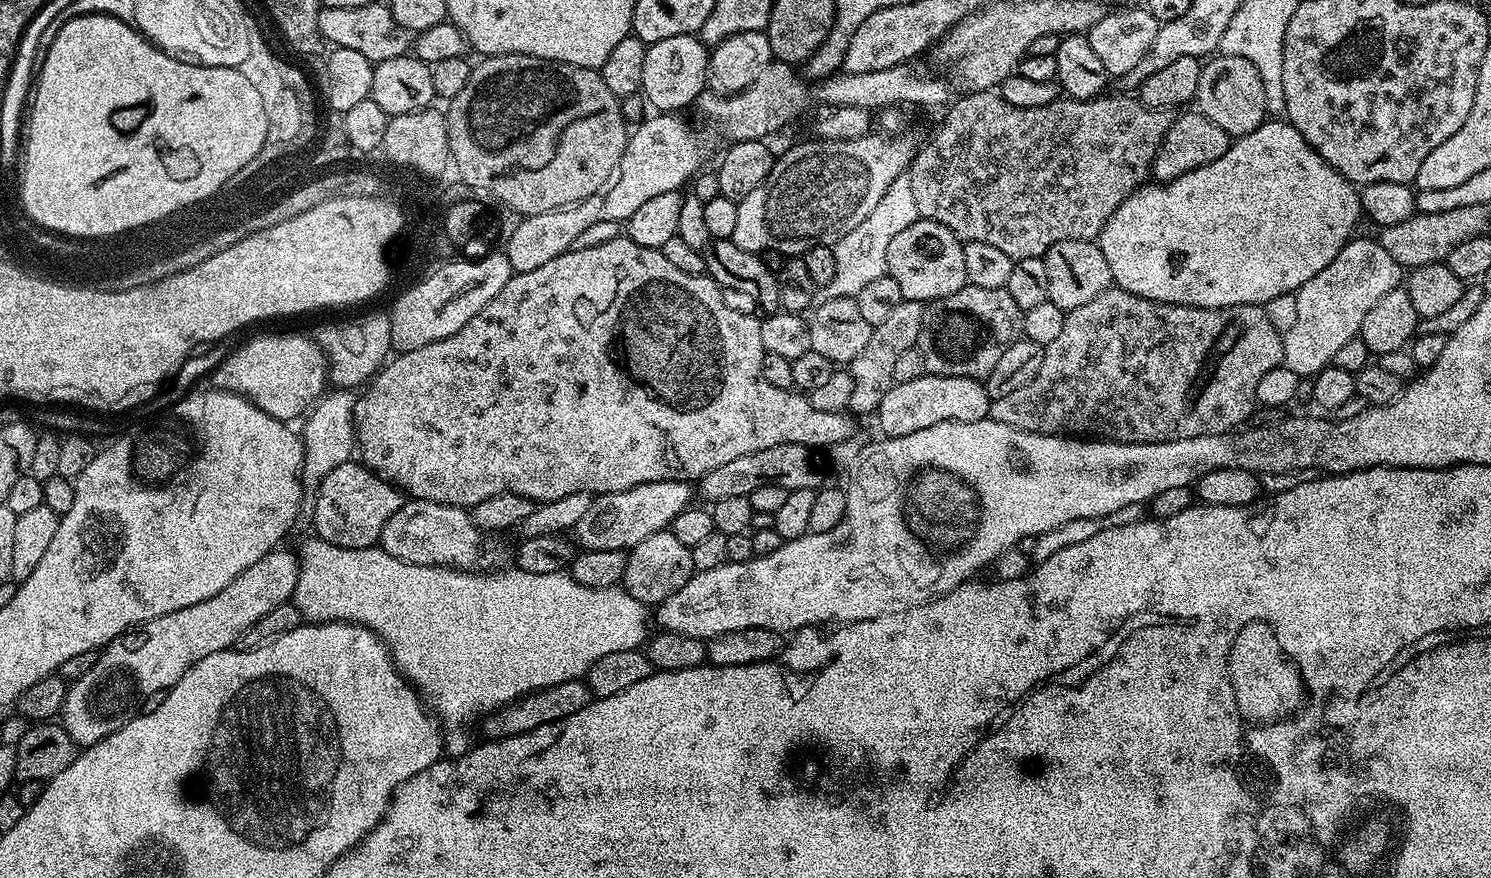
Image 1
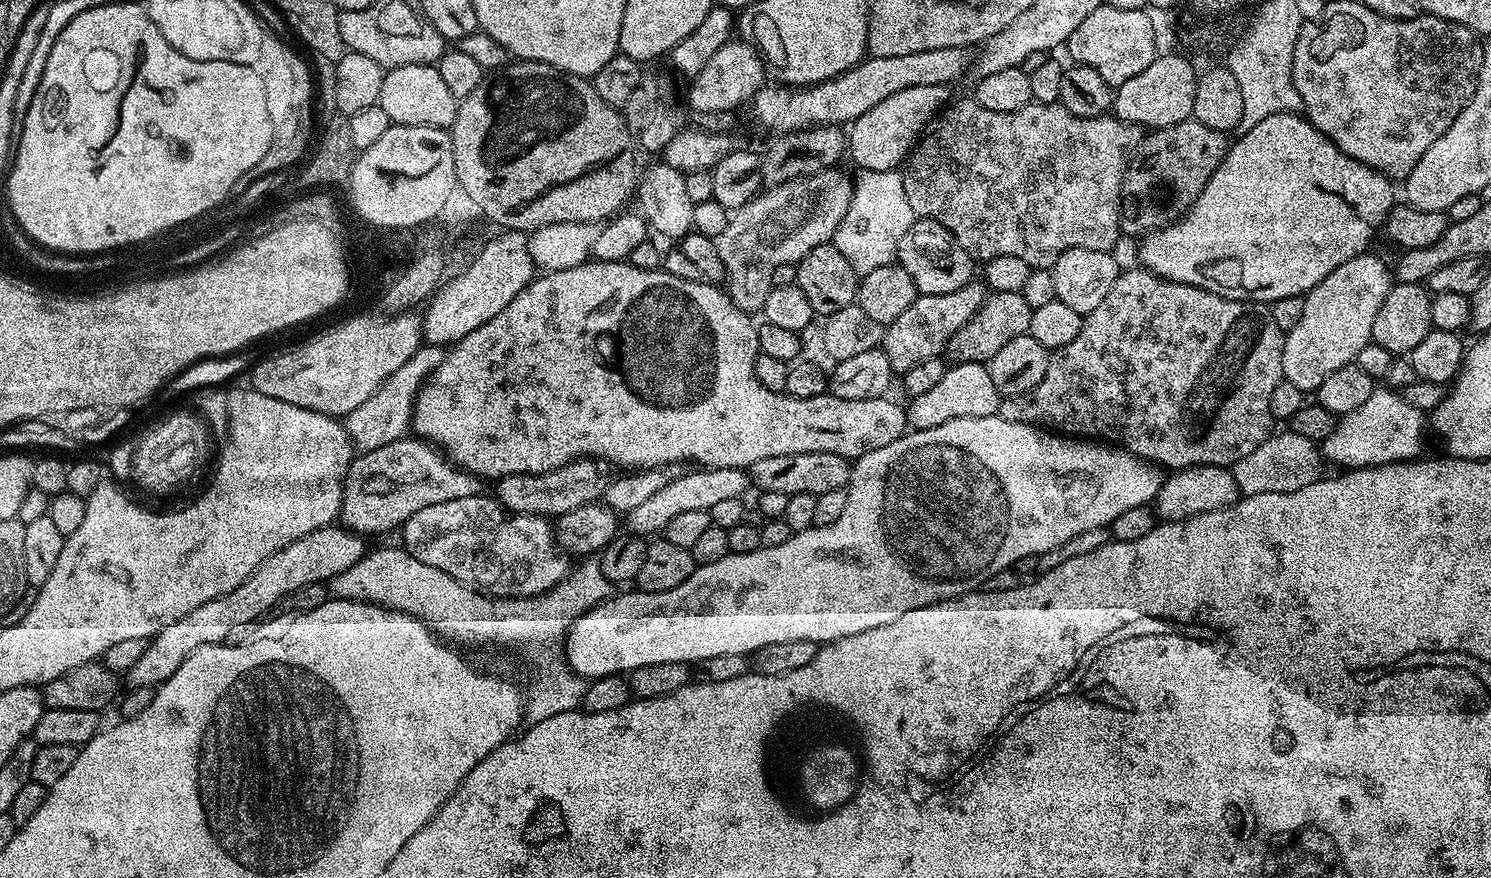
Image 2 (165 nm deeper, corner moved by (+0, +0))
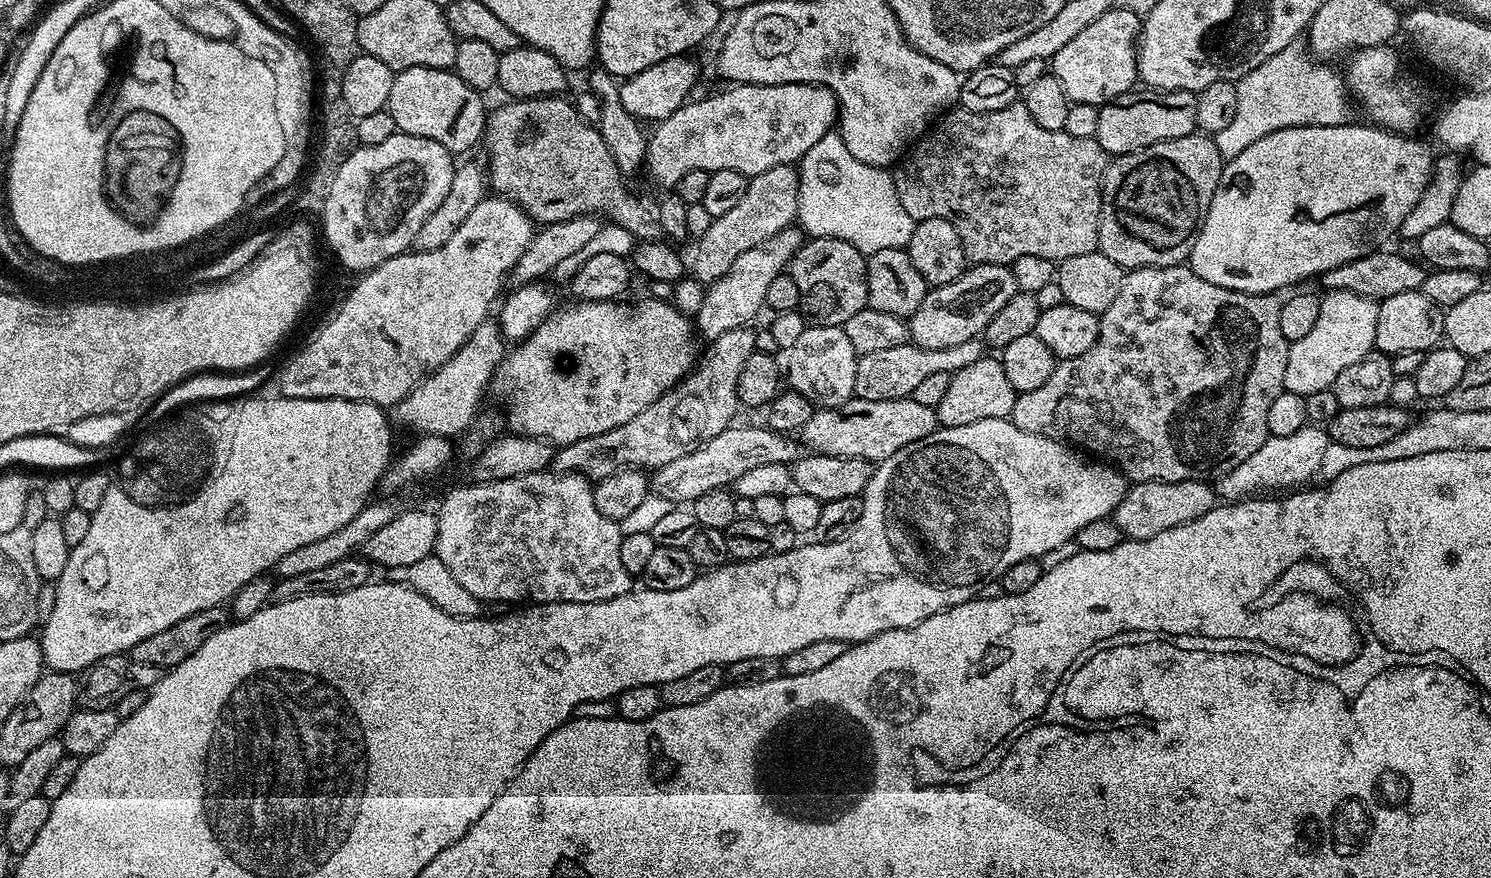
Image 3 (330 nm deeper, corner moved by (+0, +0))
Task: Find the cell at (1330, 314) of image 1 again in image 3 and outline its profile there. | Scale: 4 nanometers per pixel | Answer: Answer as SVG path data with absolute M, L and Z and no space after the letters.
M1346 290L1325 291L1322 296L1322 311L1318 314L1318 323L1303 338L1289 343L1284 391L1307 397L1318 391L1331 389L1334 378L1338 378L1338 374L1342 374L1342 370L1346 370L1346 366L1358 362L1358 358L1362 358L1367 352L1375 349L1374 329L1378 327L1379 309L1377 301L1365 296L1350 294Z

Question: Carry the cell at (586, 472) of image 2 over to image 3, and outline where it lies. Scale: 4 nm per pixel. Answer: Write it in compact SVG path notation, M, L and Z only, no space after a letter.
M745 326L726 330L717 340L711 341L708 353L703 353L698 367L683 382L670 389L658 402L646 406L642 414L630 418L606 434L582 438L573 444L555 449L551 471L557 474L579 472L593 482L599 482L618 474L623 468L655 470L674 462L686 454L694 454L698 446L718 438L722 430L733 427L736 411L742 405L738 398L738 374L750 354L756 351L756 332Z

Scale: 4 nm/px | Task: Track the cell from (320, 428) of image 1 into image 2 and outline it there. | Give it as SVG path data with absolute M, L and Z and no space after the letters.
M423 343L401 369L394 370L386 378L379 390L344 418L345 428L359 451L369 452L389 442L401 440L409 433L416 396L428 377L444 361L445 351L443 345Z

